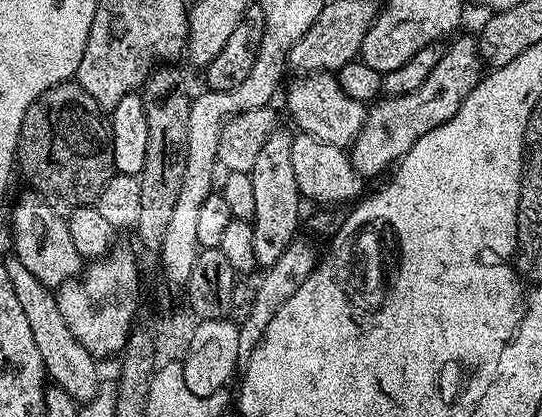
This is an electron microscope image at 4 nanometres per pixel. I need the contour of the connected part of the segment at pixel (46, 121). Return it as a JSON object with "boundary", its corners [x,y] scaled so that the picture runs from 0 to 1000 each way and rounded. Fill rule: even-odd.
{"boundary":[[[140,197],[105,201],[81,216],[81,225],[74,225],[44,273],[30,393],[37,412],[41,403],[42,427],[55,439],[50,444],[68,460],[74,475],[81,475],[81,484],[96,494],[96,504],[127,513],[142,499],[173,489],[185,456],[192,456],[192,446],[199,446],[199,436],[214,417],[197,271],[181,252],[177,235],[170,235],[170,225],[162,225],[162,216],[155,216]]]}

